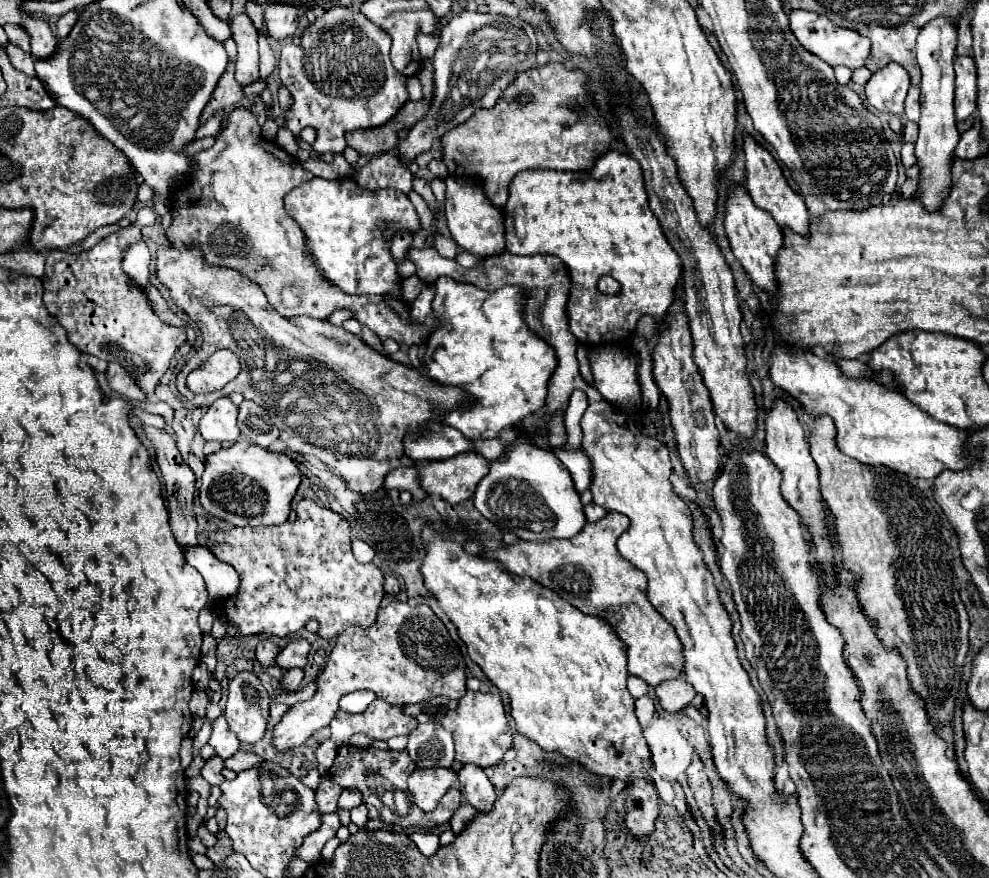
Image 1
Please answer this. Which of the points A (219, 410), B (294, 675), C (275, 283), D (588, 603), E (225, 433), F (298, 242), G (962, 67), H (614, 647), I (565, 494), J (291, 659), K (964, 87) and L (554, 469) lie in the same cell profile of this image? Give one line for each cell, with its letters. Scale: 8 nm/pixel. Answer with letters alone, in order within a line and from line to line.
A E
B
C F
D
G K
H
I L
J

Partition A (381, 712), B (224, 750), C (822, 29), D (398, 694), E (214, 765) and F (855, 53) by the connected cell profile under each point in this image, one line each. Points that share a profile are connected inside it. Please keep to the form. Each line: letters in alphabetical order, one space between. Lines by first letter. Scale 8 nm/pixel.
A
B
C F
D
E

